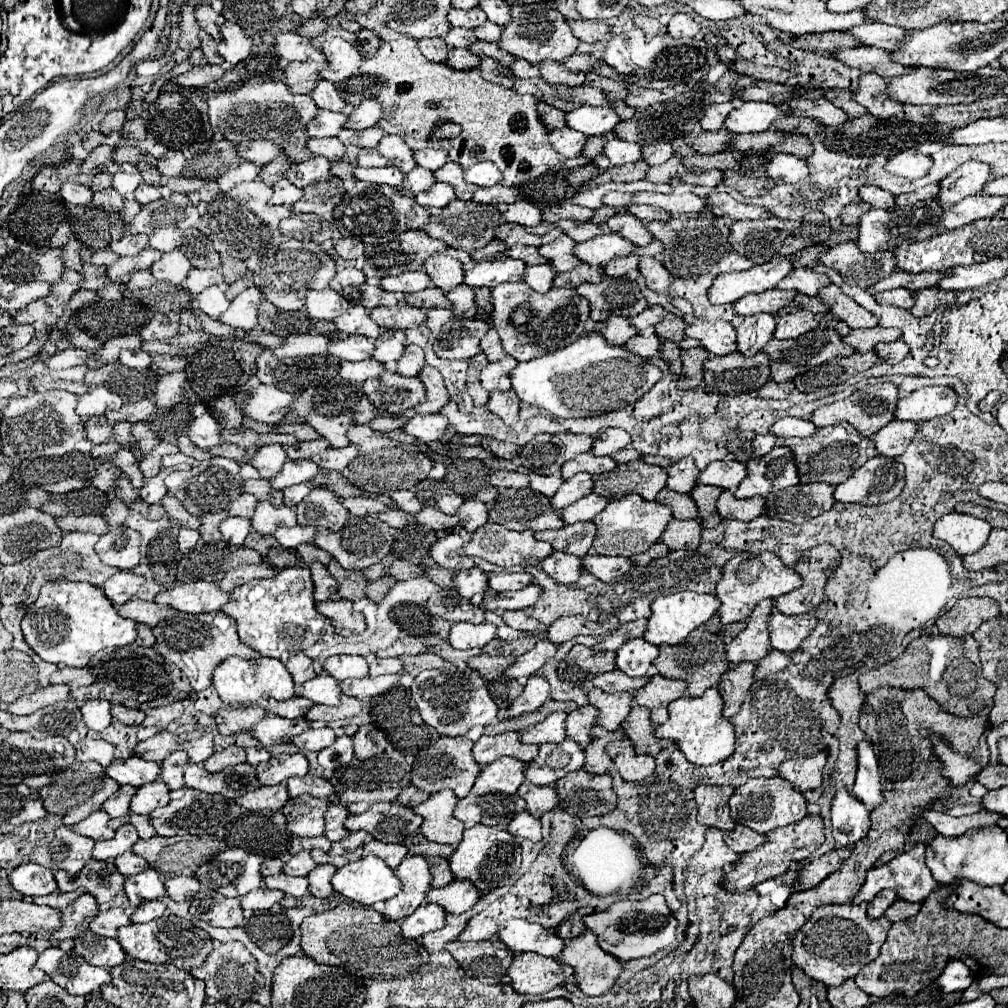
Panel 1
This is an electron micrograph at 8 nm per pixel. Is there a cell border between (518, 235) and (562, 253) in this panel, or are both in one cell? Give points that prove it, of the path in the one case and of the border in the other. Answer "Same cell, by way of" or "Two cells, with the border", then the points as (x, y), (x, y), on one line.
Two cells, with the border (538, 247), (544, 246), (545, 244), (548, 244), (549, 242), (556, 240), (560, 235), (563, 235), (564, 233)

